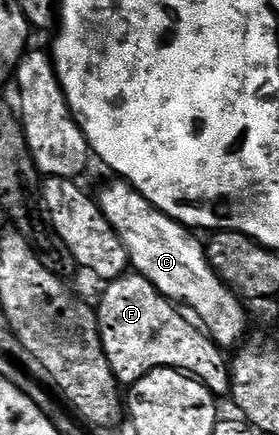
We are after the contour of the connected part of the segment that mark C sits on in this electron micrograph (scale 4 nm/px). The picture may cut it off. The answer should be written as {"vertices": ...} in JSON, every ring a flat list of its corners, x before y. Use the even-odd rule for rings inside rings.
{"vertices":[[112,180,98,194,98,201,106,220,110,220,122,244,126,244,128,260,135,273,150,280,150,284,154,284,154,288,158,288,158,292,169,302,181,307,189,306,195,321,217,346,236,348,245,341,244,333,248,330,245,303,236,291,224,285,224,281,216,275,208,259,205,243,199,242,189,227,154,208,150,200,143,198,123,180]]}

